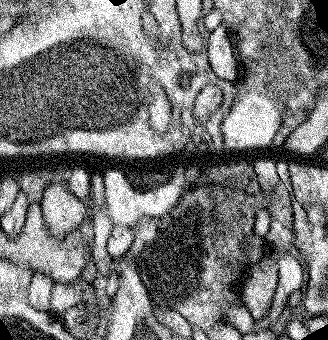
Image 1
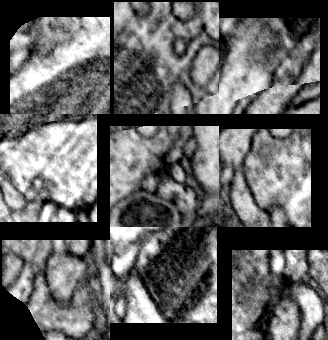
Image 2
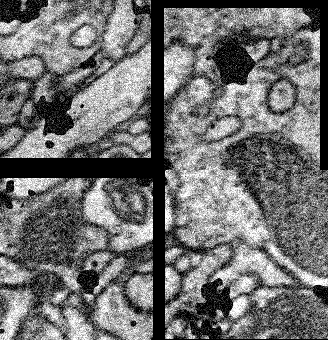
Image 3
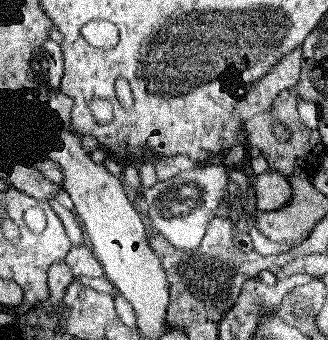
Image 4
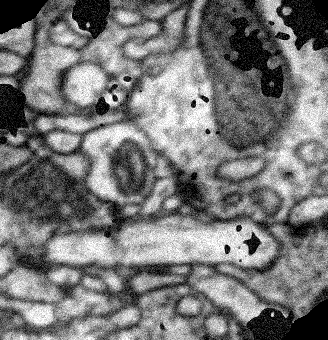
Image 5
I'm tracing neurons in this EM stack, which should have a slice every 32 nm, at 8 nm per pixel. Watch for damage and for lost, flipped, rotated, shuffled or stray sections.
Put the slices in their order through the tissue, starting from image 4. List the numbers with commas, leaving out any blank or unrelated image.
4, 3, 5, 1, 2

